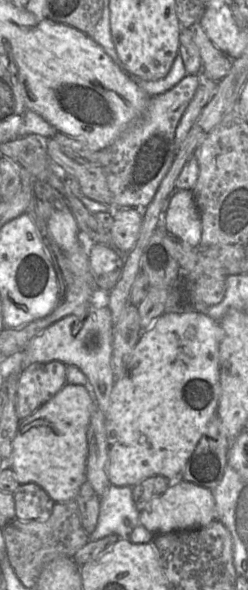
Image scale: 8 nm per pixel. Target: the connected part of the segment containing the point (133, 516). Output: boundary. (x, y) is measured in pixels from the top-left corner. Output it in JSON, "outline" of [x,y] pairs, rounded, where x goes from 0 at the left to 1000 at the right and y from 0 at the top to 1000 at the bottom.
{"outline":[[[444,822],[407,841],[391,892],[359,907],[359,917],[444,905],[468,905],[480,914],[520,914],[560,888],[560,871],[536,847],[532,825]]]}

